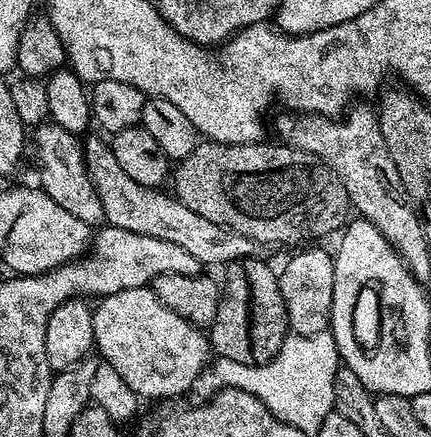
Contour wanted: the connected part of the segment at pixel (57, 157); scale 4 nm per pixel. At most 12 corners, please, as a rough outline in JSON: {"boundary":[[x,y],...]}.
{"boundary":[[33,129],[39,181],[52,202],[91,226],[104,220],[79,137]]}

